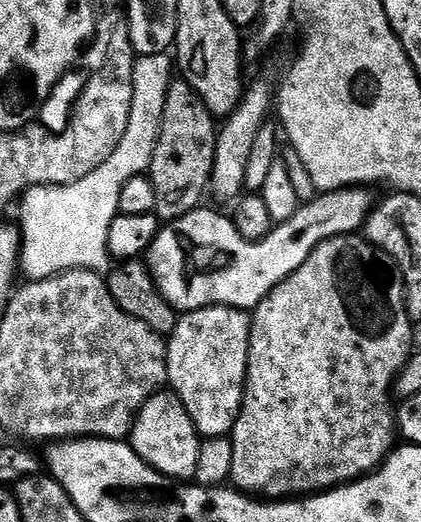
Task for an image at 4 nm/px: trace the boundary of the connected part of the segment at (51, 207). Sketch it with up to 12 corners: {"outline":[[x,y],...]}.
{"outline":[[104,166],[22,194],[18,271],[108,267],[122,183]]}

